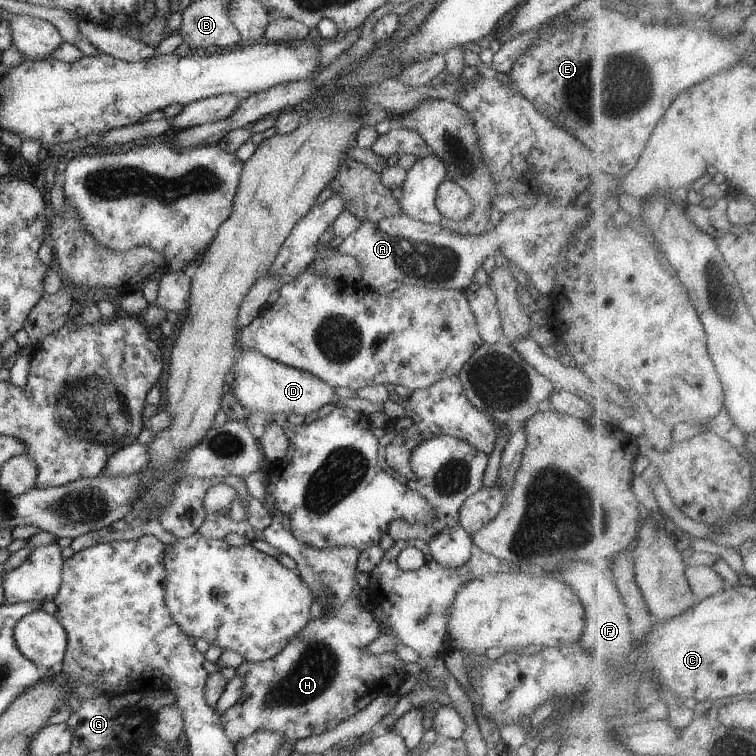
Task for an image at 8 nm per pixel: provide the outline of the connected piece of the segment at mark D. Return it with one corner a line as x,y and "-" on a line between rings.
244,349
241,356
237,355
236,358
237,363
229,377
231,391
236,400
252,413
263,412
273,416
278,412
286,412
288,415
306,416
314,410
318,412
324,404
333,403
335,388
310,373
276,362
259,350

